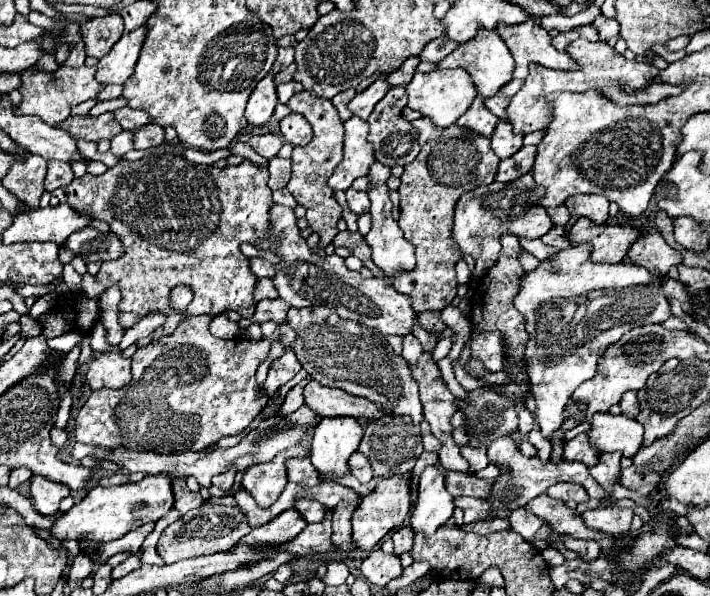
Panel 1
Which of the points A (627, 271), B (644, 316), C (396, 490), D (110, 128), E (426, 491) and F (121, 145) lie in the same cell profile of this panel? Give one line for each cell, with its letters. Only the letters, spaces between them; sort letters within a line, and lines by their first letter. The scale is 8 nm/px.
A B
C
D
E
F

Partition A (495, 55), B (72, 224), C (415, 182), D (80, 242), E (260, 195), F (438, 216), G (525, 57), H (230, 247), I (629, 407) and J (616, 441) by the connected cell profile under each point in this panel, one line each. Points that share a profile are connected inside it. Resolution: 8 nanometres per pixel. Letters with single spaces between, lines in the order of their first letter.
A
B
C F
D
E H
G
I
J

